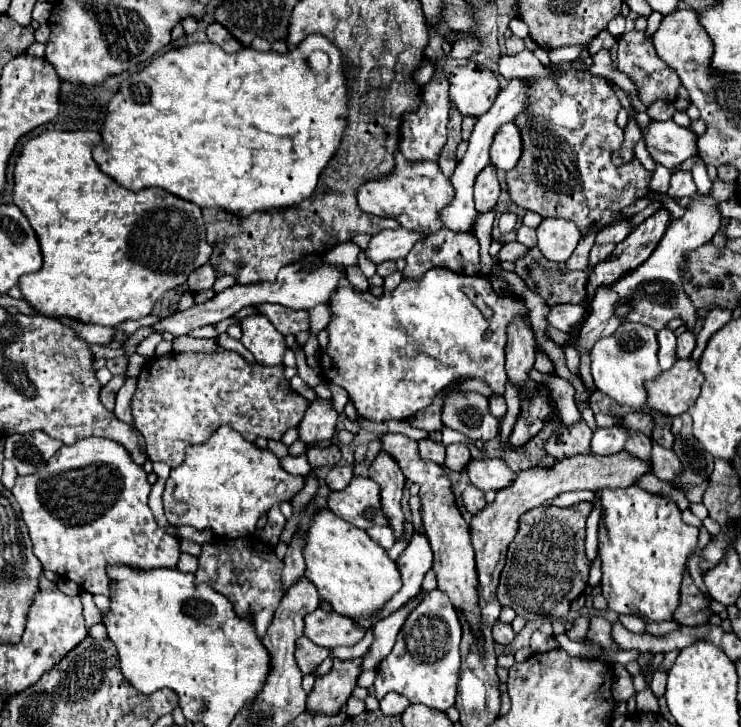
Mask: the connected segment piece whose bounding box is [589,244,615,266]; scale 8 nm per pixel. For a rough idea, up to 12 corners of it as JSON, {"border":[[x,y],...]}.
{"border":[[595,244],[589,258],[591,266],[605,260],[613,244]]}

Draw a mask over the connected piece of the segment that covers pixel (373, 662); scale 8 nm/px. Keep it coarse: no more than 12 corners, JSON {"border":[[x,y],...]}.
{"border":[[425,592],[409,600],[397,614],[375,624],[375,642],[363,670],[375,670],[391,652],[407,614]]}

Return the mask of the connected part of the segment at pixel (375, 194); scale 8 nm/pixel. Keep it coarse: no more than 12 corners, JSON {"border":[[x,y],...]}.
{"border":[[399,150],[391,174],[357,190],[363,212],[405,228],[443,228],[453,186]]}

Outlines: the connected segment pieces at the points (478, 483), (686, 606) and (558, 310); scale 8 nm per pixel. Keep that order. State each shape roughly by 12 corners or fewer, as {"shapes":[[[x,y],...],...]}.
{"shapes":[[[499,458],[469,462],[471,484],[503,490],[517,474]],[[689,572],[681,580],[673,622],[697,626],[709,620],[709,602]],[[581,304],[549,308],[547,324],[569,332],[581,320]]]}

